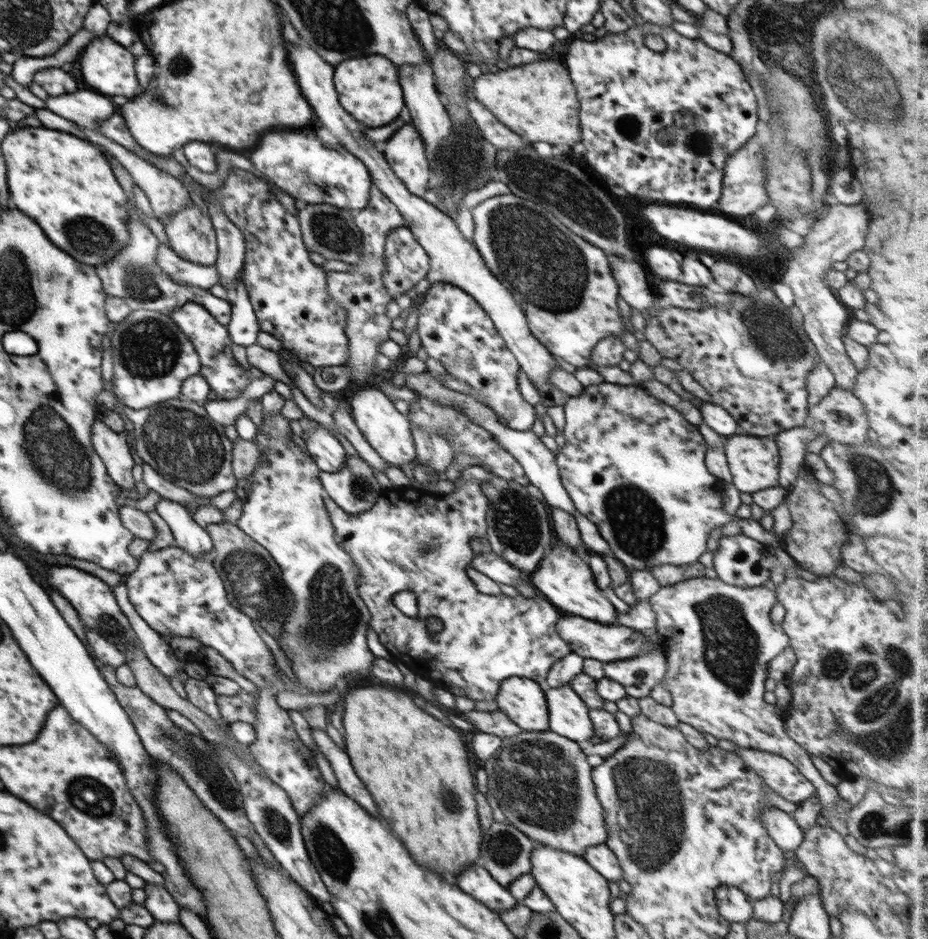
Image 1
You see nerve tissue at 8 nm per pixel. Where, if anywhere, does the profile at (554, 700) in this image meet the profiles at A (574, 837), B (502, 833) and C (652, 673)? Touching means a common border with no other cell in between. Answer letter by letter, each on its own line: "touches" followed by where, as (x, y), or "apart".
A: touches (562, 735)
B: apart
C: apart

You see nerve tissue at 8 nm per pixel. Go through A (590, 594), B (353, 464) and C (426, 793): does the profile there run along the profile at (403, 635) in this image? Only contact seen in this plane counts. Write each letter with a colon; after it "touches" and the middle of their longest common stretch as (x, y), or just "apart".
A: touches (549, 602)
B: touches (352, 513)
C: apart

